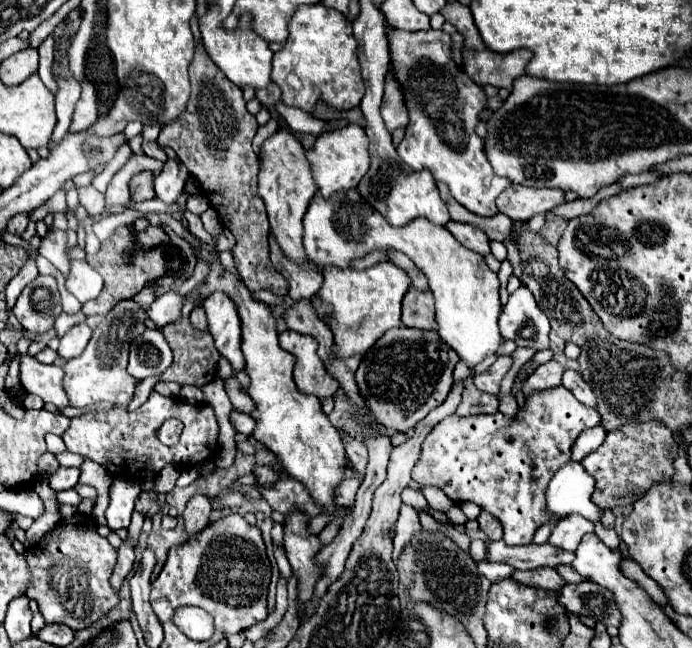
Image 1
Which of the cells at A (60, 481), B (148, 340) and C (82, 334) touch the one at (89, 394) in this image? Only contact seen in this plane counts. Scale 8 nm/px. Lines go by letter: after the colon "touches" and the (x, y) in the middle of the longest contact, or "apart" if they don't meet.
A: apart
B: touches (127, 363)
C: touches (84, 348)

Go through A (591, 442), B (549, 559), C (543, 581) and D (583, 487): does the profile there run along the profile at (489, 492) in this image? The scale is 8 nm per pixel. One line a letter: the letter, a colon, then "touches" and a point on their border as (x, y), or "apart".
A: touches (578, 436)
B: touches (515, 544)
C: apart
D: touches (547, 488)

